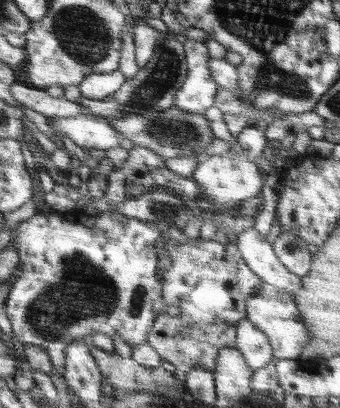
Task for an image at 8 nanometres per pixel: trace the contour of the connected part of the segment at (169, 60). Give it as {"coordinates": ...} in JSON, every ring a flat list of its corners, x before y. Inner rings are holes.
{"coordinates":[[169,31,166,33,160,32,160,37,162,37,162,40,157,43,152,58,145,67,140,68,136,72,136,76,128,78,120,88,106,96,106,98,102,98,102,100,82,96,78,104,84,105,94,115,105,119,118,119,118,117,124,117,124,115,130,115,130,113,144,115,148,111,164,111,166,108,170,109,174,105,174,94,176,94,176,91,182,86,187,77,187,62,184,59,183,43,176,40,175,34]]}

